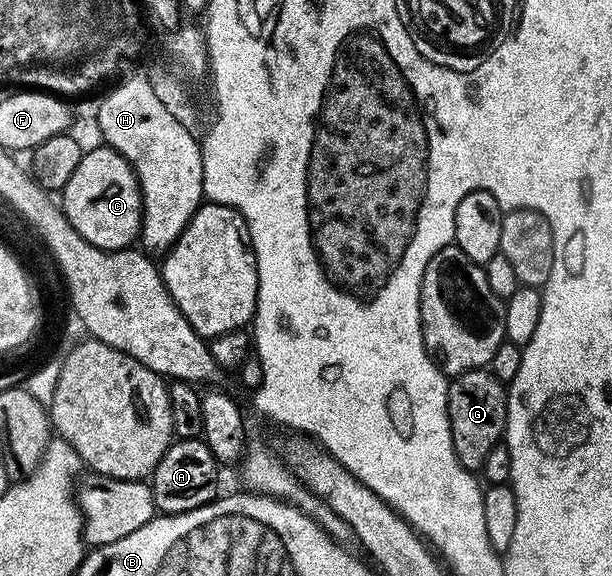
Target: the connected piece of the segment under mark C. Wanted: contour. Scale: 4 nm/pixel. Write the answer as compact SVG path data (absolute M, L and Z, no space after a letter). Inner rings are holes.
M97 146L83 154L76 173L68 177L68 185L60 192L60 206L84 241L105 251L125 251L142 230L142 191L126 158L108 146Z

